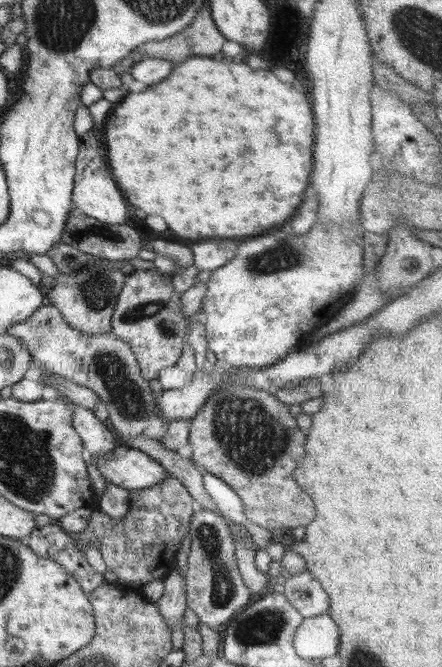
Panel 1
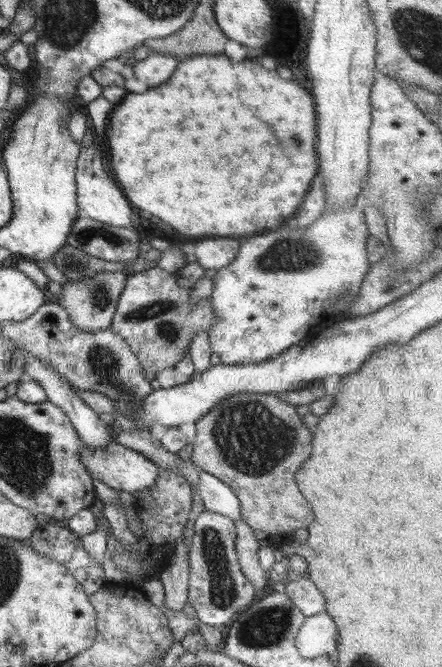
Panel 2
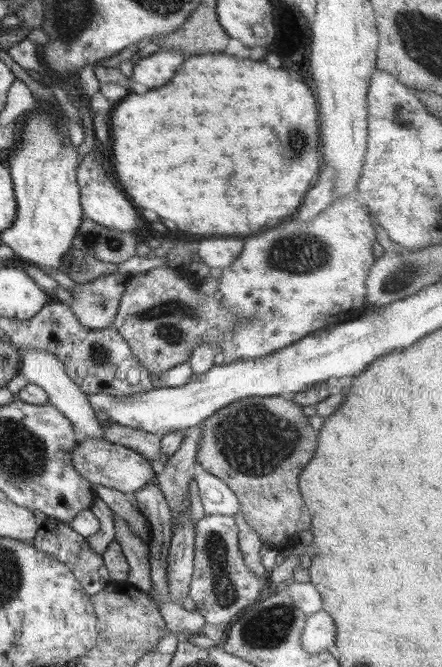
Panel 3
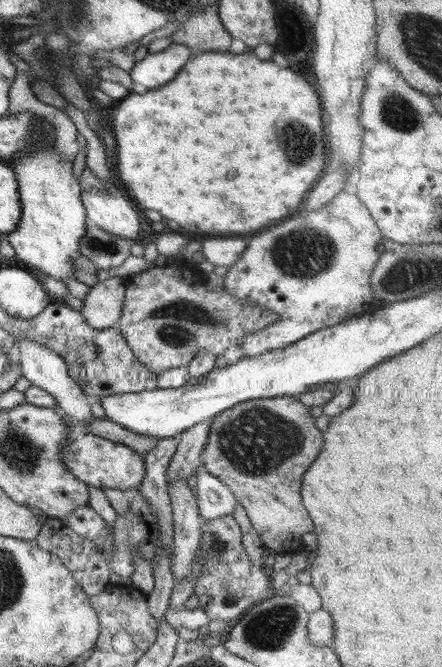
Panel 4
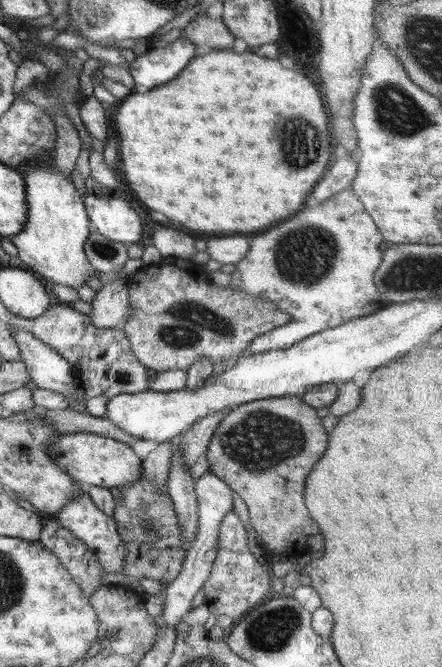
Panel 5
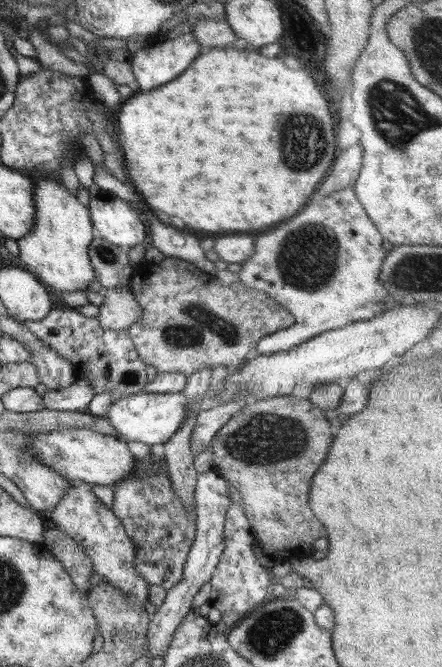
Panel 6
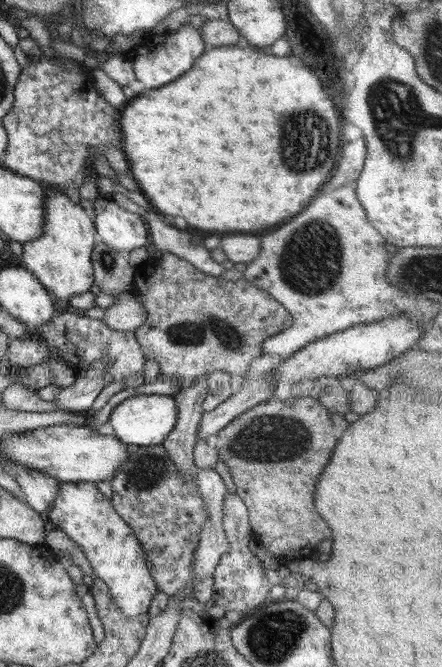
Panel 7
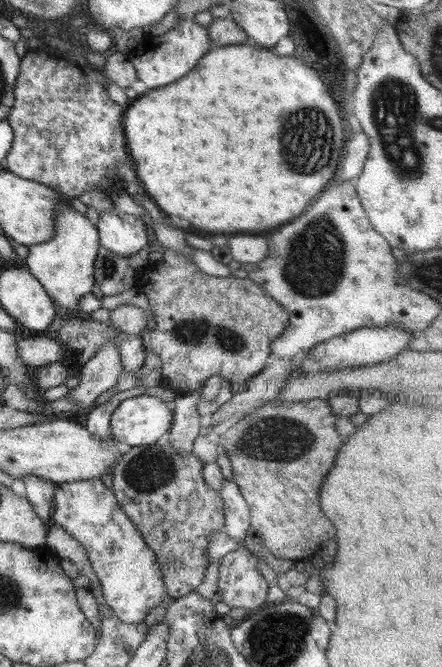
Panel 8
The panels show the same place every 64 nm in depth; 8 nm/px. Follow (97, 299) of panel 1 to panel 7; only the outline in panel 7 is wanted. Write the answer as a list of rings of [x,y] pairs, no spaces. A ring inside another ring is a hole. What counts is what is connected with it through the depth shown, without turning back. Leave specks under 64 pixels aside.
[[[133,291],[115,295],[115,302],[105,309],[103,323],[120,332],[134,332],[146,320],[147,310]]]

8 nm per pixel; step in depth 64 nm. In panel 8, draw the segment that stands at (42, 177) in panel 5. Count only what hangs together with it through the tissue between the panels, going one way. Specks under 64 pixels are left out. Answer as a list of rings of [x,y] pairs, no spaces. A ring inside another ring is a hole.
[[[68,202],[55,214],[51,239],[30,245],[29,255],[24,262],[26,268],[40,281],[52,300],[57,300],[62,308],[66,308],[70,316],[86,317],[87,315],[79,309],[78,301],[83,295],[91,293],[94,288],[94,261],[99,246],[99,232],[95,225]]]

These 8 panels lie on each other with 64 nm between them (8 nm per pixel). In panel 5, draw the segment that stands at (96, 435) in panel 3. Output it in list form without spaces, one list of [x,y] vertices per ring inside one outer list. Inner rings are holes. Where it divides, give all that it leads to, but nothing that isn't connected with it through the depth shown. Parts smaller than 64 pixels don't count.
[[[4,328],[12,332],[21,352],[21,360],[24,361],[30,378],[40,389],[56,392],[64,397],[72,397],[70,411],[87,413],[85,400],[76,400],[79,382],[72,374],[69,362],[60,356],[51,346],[38,340],[33,334],[19,328]]]

